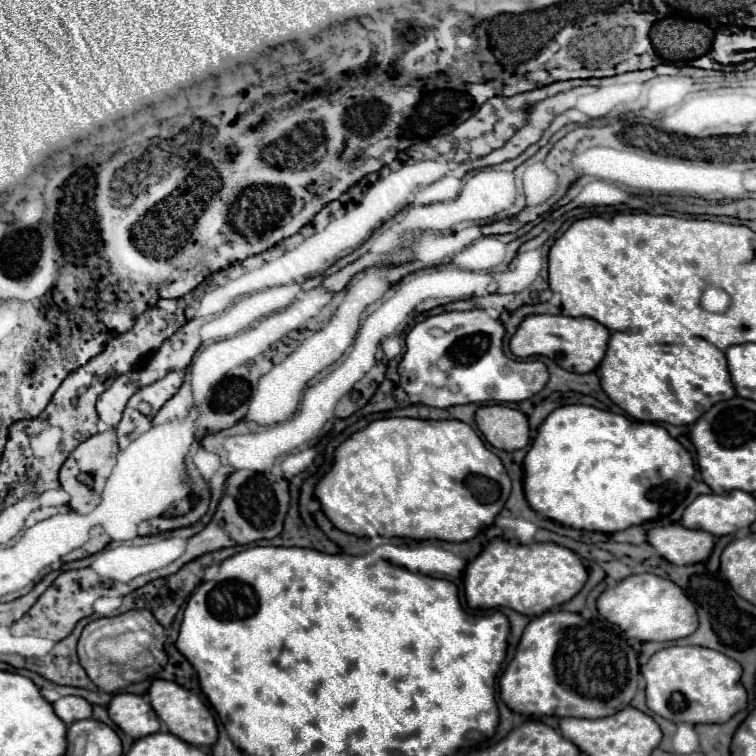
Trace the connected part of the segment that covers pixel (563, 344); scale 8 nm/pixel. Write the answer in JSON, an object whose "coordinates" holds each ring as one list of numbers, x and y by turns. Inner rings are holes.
{"coordinates":[[531,314,527,318,523,318,523,322,519,324,517,332,511,336,509,340,509,350,517,356,517,358,529,358,529,356,547,356,551,360,555,360,561,368,569,370,569,372,593,372,605,350,607,350,607,340,609,340,609,330,595,322,593,318,571,318,571,316,563,316,563,314]]}

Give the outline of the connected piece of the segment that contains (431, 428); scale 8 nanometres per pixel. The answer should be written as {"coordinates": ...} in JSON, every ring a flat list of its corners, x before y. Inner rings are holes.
{"coordinates":[[379,418,369,422,363,430,357,430,351,434,343,444,339,444,333,452,333,464,327,474,321,476,321,480,315,486,315,496,321,504,321,510,325,516,337,524,339,530,349,532,357,537,374,537,375,535,385,538,413,538,413,540,445,540,445,542,465,542,475,538,485,526,491,526,495,516,501,512,507,496,511,492,511,480,499,460,497,454,493,454,479,434,461,420,417,420,417,418]]}

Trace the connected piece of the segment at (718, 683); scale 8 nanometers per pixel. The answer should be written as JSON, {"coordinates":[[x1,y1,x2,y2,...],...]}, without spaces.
{"coordinates":[[669,646,651,656,643,666,647,706,671,720,689,724,727,722,747,706,747,692,739,684,741,666,733,658,703,646]]}

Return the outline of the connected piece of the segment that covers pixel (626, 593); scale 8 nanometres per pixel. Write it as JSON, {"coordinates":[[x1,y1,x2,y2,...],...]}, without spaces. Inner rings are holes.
{"coordinates":[[647,572,627,576,615,586,607,586,597,598,597,610,605,620,617,624,629,638,637,638,639,642,669,642,685,638,699,626,695,606,683,590,667,578]]}

